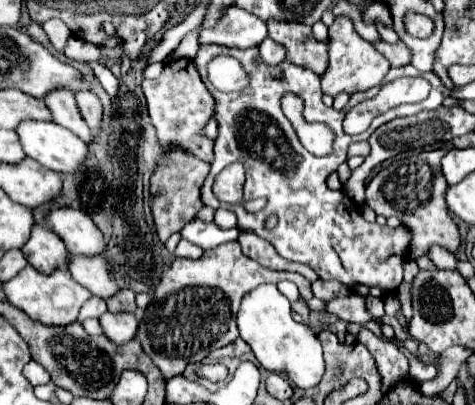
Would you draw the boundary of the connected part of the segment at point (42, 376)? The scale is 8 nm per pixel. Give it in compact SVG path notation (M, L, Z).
M29 361L27 365L25 365L25 369L23 369L23 375L29 379L29 383L33 383L33 385L43 385L43 383L47 383L51 377L49 377L49 373L37 363L37 361Z

